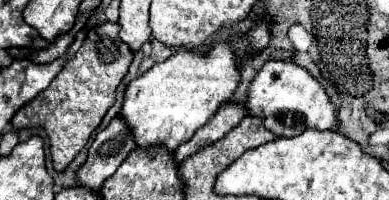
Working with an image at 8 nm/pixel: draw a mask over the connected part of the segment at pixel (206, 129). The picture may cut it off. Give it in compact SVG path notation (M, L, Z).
M225 104L225 106L221 106L217 110L217 114L203 128L199 128L189 142L181 144L181 148L177 148L173 152L173 160L183 162L191 154L199 152L205 144L213 144L215 140L223 138L231 128L235 128L241 122L243 116L245 116L243 104Z

